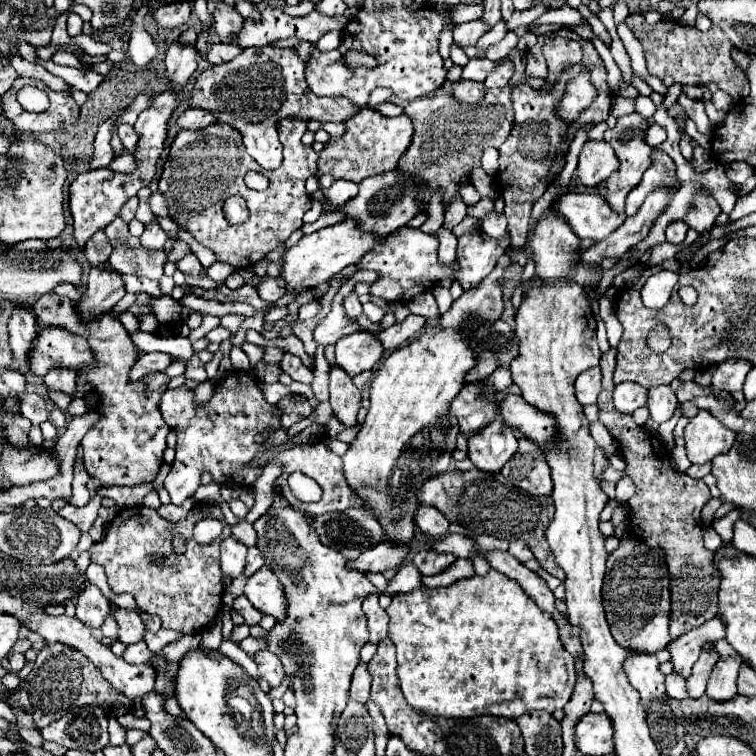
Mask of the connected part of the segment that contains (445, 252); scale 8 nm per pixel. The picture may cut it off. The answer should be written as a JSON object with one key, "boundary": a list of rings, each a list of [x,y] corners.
{"boundary":[[[441,227],[435,235],[437,235],[439,241],[441,241],[439,261],[441,261],[441,263],[451,263],[451,261],[455,259],[455,251],[457,251],[457,237],[455,237],[449,229],[445,229],[445,227]]]}

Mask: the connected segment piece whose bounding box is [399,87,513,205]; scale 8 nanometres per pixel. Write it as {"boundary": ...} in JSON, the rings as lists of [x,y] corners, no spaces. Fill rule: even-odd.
{"boundary":[[[509,87],[491,89],[485,93],[483,101],[477,105],[458,102],[449,93],[415,99],[405,107],[405,113],[415,125],[415,135],[411,149],[401,157],[399,169],[405,173],[415,173],[423,181],[423,201],[427,205],[433,191],[441,189],[443,203],[447,205],[451,197],[459,191],[461,177],[469,175],[471,167],[481,161],[487,147],[501,145],[513,127],[513,105],[509,97]]]}

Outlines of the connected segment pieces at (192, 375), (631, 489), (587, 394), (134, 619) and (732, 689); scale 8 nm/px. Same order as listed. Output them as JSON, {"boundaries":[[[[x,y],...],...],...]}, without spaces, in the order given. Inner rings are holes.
{"boundaries":[[[[193,357],[193,359],[187,361],[187,367],[185,367],[183,375],[185,375],[185,379],[193,379],[193,381],[199,381],[199,383],[207,381],[207,373],[205,373],[205,367],[199,361],[199,357]]],[[[621,477],[619,481],[617,481],[617,501],[619,503],[627,503],[631,497],[633,497],[633,493],[635,493],[635,485],[633,485],[633,481],[629,479],[629,477]]],[[[599,367],[587,369],[575,381],[575,395],[577,395],[577,399],[579,399],[579,403],[583,407],[585,405],[593,405],[597,401],[599,391],[601,391],[601,373],[599,373]]],[[[115,605],[113,615],[119,625],[119,641],[123,641],[125,645],[131,645],[131,643],[137,643],[143,639],[145,625],[135,609],[121,609]]],[[[739,655],[735,657],[721,657],[711,673],[707,683],[707,695],[715,701],[729,701],[737,695],[737,671],[743,665]]]]}

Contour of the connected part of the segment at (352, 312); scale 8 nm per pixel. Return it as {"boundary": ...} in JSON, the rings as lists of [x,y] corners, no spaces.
{"boundary":[[[349,293],[349,295],[345,297],[345,303],[343,303],[343,305],[345,305],[345,313],[347,313],[351,319],[355,319],[355,317],[359,317],[359,315],[363,313],[357,293]]]}

